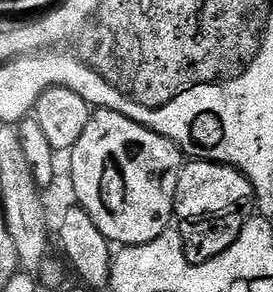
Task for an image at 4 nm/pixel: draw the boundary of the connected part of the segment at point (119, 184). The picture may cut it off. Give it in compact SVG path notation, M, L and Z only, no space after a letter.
M96 109L82 137L72 146L70 158L75 202L102 229L109 244L137 247L173 226L178 177L186 162L174 141L122 113Z

